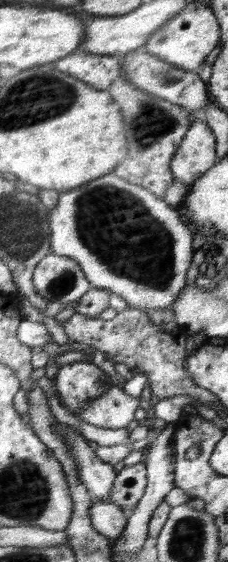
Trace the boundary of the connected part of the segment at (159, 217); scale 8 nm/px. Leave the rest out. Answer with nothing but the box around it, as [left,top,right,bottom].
[48,173,193,313]

